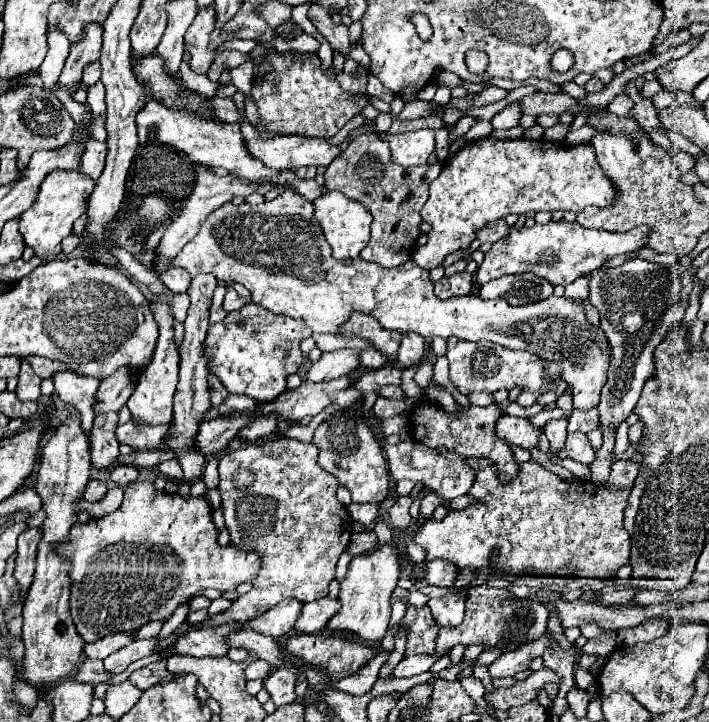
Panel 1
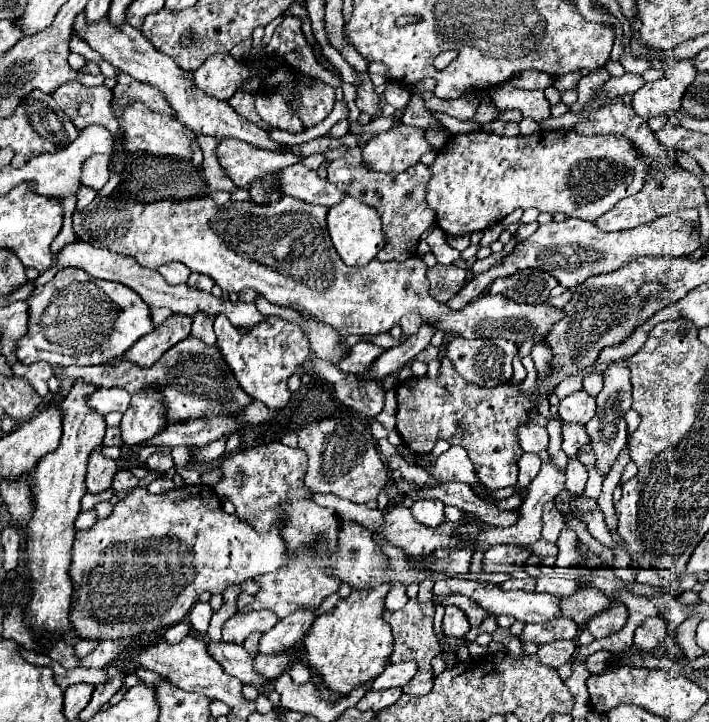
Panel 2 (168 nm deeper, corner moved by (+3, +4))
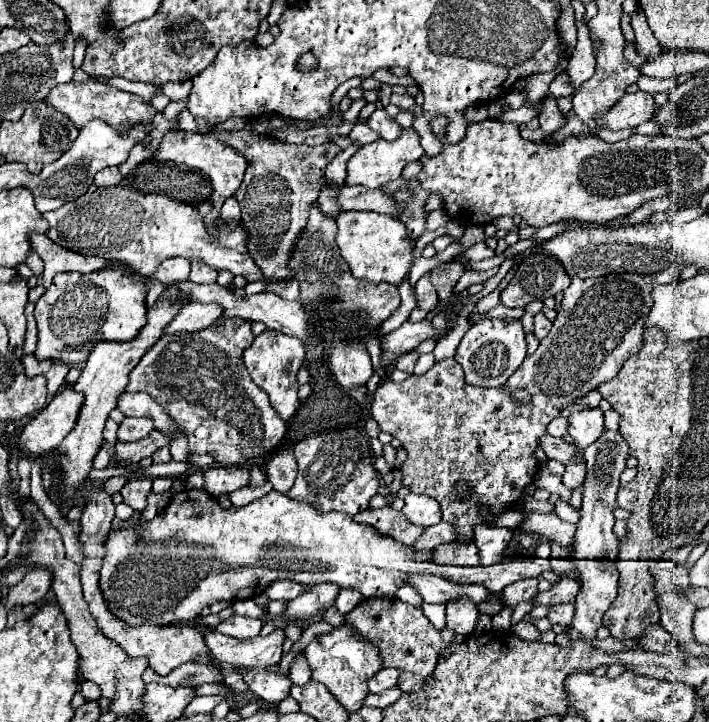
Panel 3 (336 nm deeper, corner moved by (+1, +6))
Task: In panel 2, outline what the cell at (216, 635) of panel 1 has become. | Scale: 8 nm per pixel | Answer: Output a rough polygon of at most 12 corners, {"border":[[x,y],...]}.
{"border":[[209,642],[209,654],[229,676],[257,688],[267,686],[243,646]]}

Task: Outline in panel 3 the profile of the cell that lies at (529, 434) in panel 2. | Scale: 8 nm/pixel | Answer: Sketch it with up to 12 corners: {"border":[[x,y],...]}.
{"border":[[549,434],[539,438],[539,448],[549,460],[569,464],[573,444]]}

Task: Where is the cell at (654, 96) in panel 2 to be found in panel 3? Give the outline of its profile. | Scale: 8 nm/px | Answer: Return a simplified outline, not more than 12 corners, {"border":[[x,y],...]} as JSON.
{"border":[[625,94],[599,126],[631,128],[657,112],[655,94]]}

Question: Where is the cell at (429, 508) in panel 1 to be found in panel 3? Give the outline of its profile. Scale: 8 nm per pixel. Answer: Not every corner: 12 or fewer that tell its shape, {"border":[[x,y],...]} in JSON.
{"border":[[407,494],[403,514],[425,528],[441,522],[439,502]]}

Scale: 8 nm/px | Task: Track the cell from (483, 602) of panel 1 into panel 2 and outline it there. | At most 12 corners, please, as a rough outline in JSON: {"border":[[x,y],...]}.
{"border":[[415,662],[389,664],[371,690],[405,686],[417,672]]}

